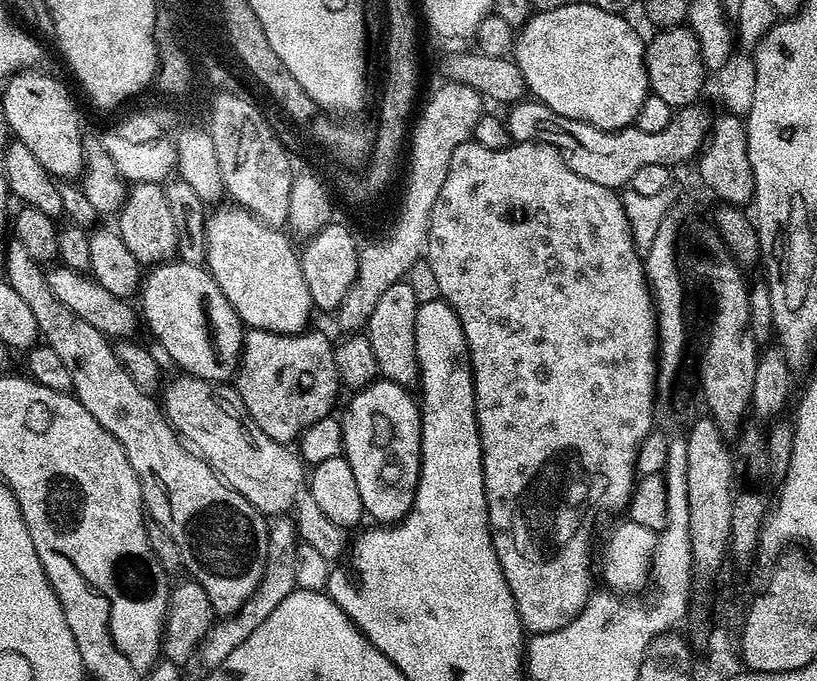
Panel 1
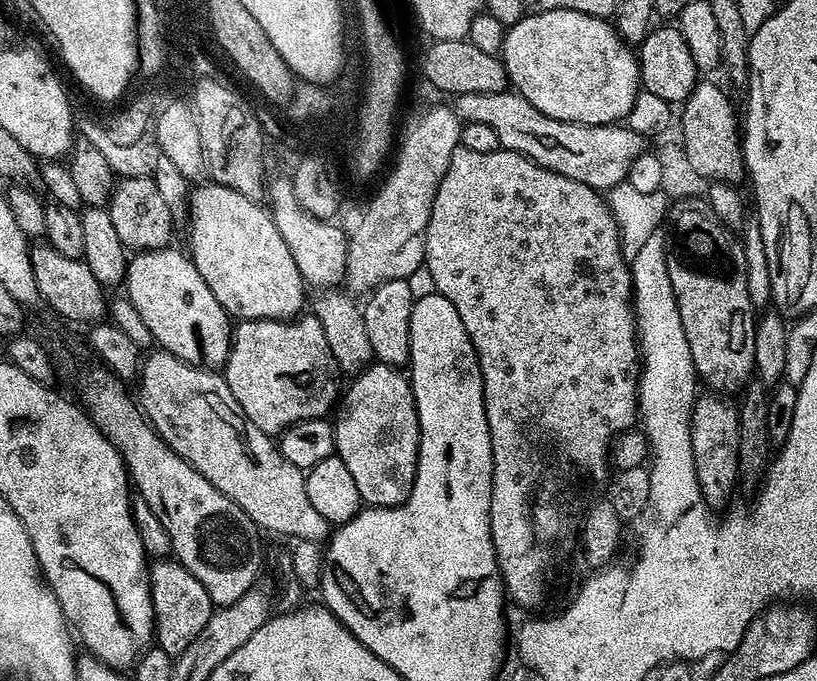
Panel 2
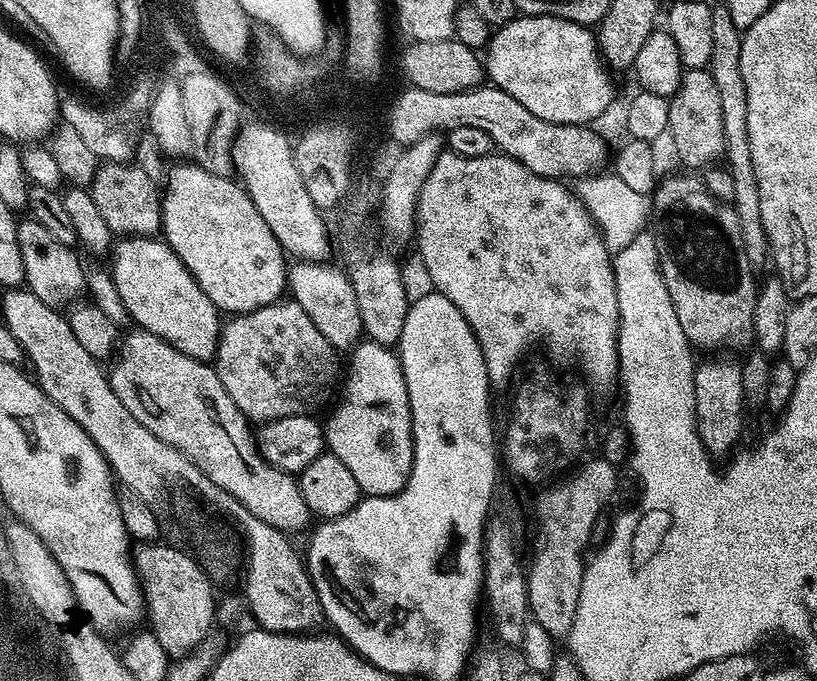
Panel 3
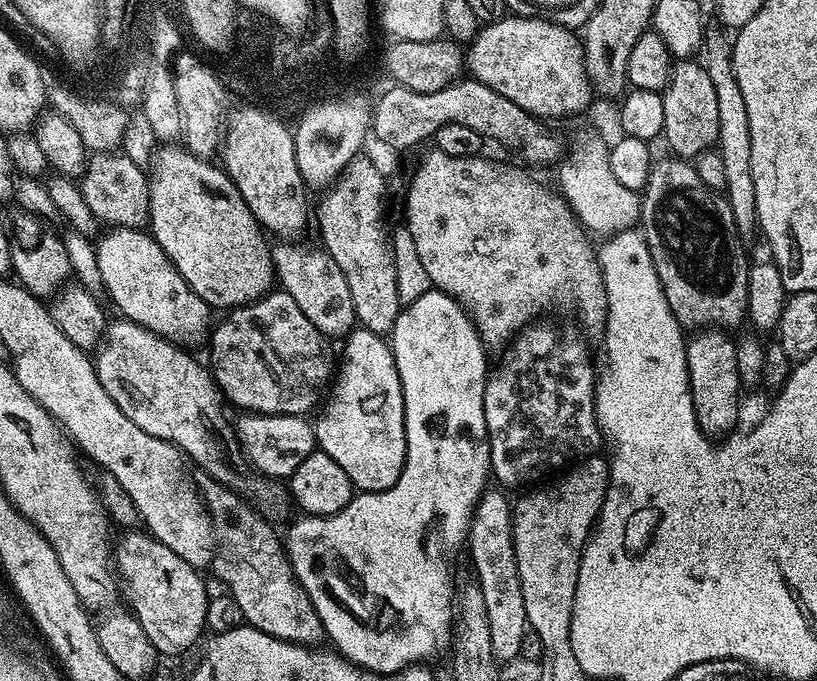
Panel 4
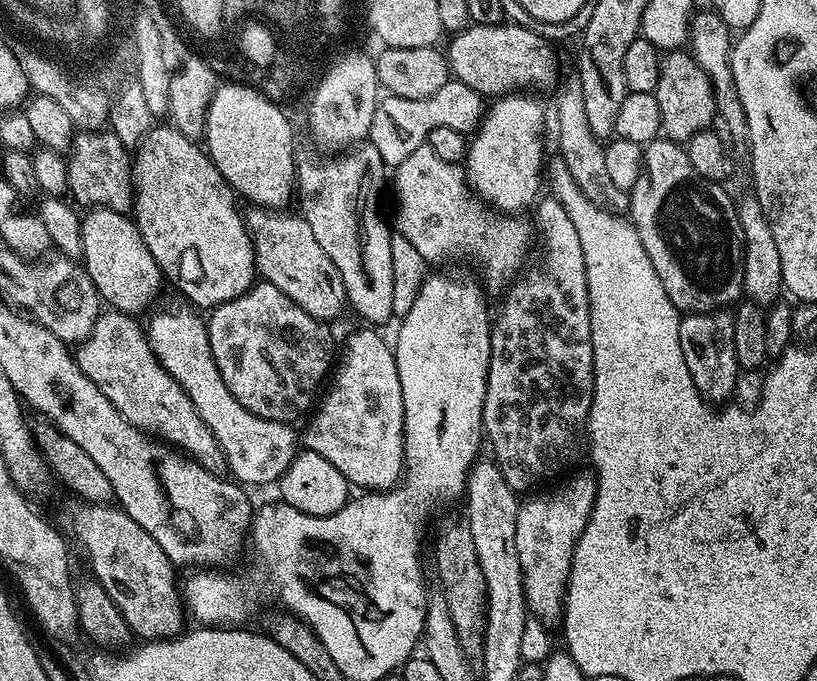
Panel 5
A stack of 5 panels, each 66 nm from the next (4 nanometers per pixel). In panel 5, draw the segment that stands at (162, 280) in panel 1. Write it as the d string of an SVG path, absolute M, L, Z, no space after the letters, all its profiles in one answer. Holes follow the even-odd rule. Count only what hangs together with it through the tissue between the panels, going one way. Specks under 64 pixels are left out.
M93 207L83 213L81 226L82 263L100 292L101 301L117 312L140 314L160 288L162 273L154 254L146 246L131 215L112 208Z

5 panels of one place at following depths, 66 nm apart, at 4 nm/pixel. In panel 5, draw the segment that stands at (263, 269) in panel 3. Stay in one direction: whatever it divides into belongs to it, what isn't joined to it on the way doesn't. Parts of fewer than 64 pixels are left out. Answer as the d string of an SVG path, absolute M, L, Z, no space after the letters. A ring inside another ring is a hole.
M153 126L136 145L130 163L134 219L161 273L167 279L169 276L176 280L181 294L193 300L188 302L200 310L225 304L247 292L258 276L252 237L248 234L245 217L235 208L237 197L234 190L224 181L207 151L176 128Z

